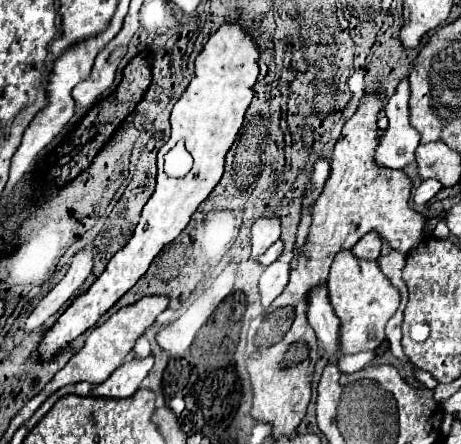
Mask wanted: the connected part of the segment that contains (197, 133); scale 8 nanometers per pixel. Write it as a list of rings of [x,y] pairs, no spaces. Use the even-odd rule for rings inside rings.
[[[223,25],[219,27],[209,41],[203,45],[197,61],[195,61],[195,77],[191,79],[189,87],[181,95],[181,99],[175,103],[171,111],[171,137],[169,141],[159,149],[159,173],[157,173],[157,187],[147,205],[143,207],[141,221],[137,223],[133,237],[129,243],[113,255],[107,269],[101,273],[101,277],[91,285],[89,291],[81,293],[71,307],[57,319],[57,323],[47,331],[39,353],[43,359],[51,359],[57,355],[69,341],[79,337],[83,331],[93,327],[97,319],[115,305],[115,301],[127,293],[137,279],[149,269],[155,255],[171,243],[189,223],[191,215],[197,211],[197,207],[207,199],[207,195],[213,191],[213,187],[219,183],[223,175],[225,155],[229,147],[233,145],[239,127],[243,123],[243,115],[253,99],[253,85],[257,81],[259,69],[257,69],[259,51],[253,41],[253,37],[243,31],[239,25]],[[179,141],[185,143],[187,151],[193,155],[193,169],[181,177],[165,177],[163,175],[163,155],[173,149]]]

